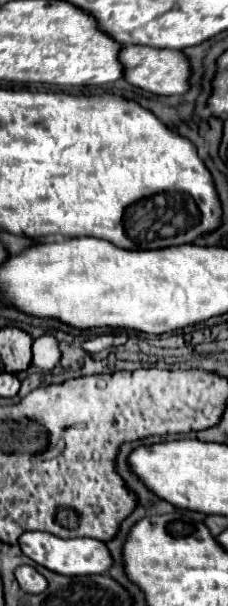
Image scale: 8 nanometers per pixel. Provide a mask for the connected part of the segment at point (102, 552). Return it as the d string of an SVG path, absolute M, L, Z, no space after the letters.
M27 531L19 537L21 551L33 559L37 565L47 567L59 575L103 575L111 567L111 555L105 543L97 539L61 539L47 531Z

